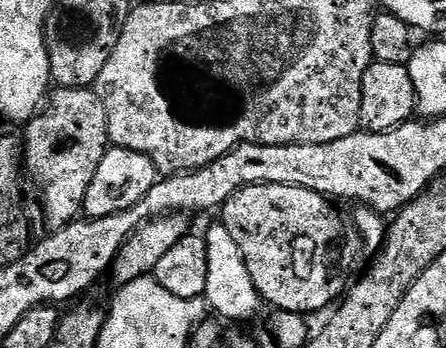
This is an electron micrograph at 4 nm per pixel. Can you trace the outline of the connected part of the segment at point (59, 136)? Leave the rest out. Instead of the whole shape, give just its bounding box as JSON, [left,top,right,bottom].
[24,87,111,228]

